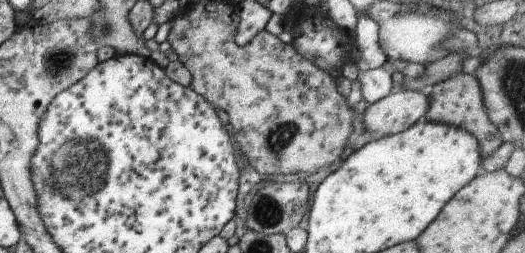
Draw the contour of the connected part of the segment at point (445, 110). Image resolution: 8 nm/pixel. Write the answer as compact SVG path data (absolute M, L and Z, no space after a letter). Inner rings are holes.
M463 72L449 75L447 79L435 83L427 95L429 95L431 101L429 101L429 107L427 107L425 115L423 115L425 121L445 123L445 125L453 125L453 127L461 127L463 131L469 131L477 139L481 160L502 144L497 128L489 121L487 112L483 107L481 90L475 76Z

